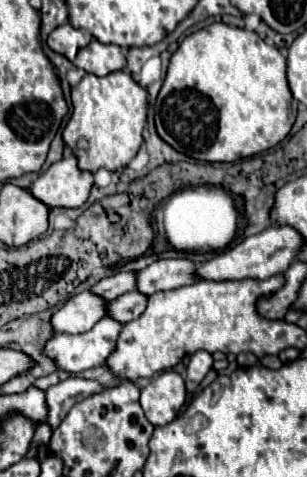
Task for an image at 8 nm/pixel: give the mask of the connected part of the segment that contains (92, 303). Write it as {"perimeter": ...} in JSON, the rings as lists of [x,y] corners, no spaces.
{"perimeter":[[[90,290],[72,296],[54,316],[52,326],[56,332],[66,334],[82,334],[90,330],[98,320],[106,316],[106,298],[98,298],[98,294],[90,294]]]}

